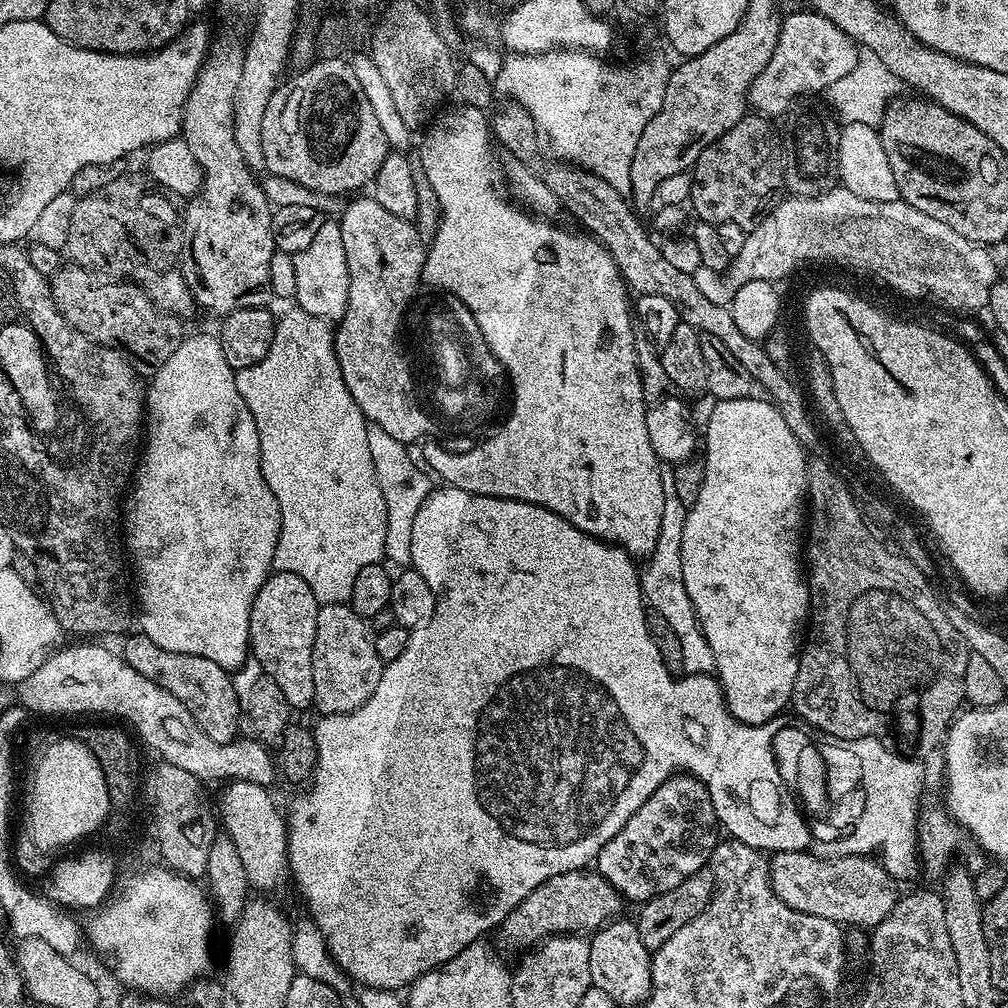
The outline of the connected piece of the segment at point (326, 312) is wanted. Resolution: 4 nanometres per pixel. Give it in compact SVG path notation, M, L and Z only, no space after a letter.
M326 218L306 250L292 257L296 271L298 290L295 303L306 314L329 322L338 322L346 314L346 302L350 290L350 278L346 270L346 250L342 250L342 230L335 219Z

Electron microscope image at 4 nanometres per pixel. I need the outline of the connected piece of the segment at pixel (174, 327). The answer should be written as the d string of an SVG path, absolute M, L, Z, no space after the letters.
M61 266L51 273L50 283L52 301L58 306L62 318L74 326L74 330L96 344L103 344L105 348L123 350L133 361L141 360L149 364L149 369L161 368L185 338L185 321L157 308L151 295L145 289L143 292L128 284L132 282L121 282L79 266Z

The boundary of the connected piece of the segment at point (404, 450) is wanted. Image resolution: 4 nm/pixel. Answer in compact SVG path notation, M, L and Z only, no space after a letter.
M369 424L366 439L370 441L370 458L374 462L374 474L378 478L378 486L382 486L382 498L386 498L386 546L385 557L400 566L411 565L410 538L414 526L414 514L426 502L426 498L434 490L433 477L411 456L409 445L398 442L391 434L386 434L382 426Z

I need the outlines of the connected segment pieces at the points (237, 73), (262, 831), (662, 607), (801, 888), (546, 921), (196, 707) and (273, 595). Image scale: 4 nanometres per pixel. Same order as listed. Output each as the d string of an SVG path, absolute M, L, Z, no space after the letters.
M224 32L211 41L204 67L196 79L186 102L184 118L180 123L182 138L190 146L190 154L200 163L204 182L199 192L191 197L188 213L183 213L184 243L186 255L183 257L182 275L194 294L197 305L205 304L219 314L247 308L263 308L273 299L270 290L270 258L274 251L272 242L273 205L269 204L261 181L255 180L253 169L244 161L234 134L234 102L236 84L242 77L245 41L239 40L232 32Z
M237 779L230 783L220 798L220 808L218 804L221 825L241 855L249 885L255 889L274 888L290 874L287 819L265 785Z
M675 468L662 474L664 505L662 506L662 530L658 530L658 542L654 550L643 561L640 572L640 588L644 591L647 607L662 614L682 646L682 668L688 674L708 674L713 671L712 651L696 623L696 611L686 594L686 582L682 582L682 526L688 517L688 508L678 498L674 486Z
M811 851L803 852L778 852L768 861L768 873L774 894L790 906L790 910L798 910L802 914L814 914L818 918L830 918L835 924L849 926L848 924L857 924L860 928L871 930L877 928L894 910L898 899L897 881L872 856L835 856L827 858L828 860L819 860L816 856L811 856Z
M581 870L554 874L538 890L530 890L519 906L507 916L498 929L500 940L508 948L528 950L548 939L561 934L591 934L603 924L617 919L626 907L620 892L595 870Z
M135 635L123 637L124 661L134 666L134 670L138 670L142 678L150 678L150 682L162 686L162 690L174 694L174 698L178 698L178 702L182 702L182 706L190 710L194 722L198 722L198 726L206 730L206 734L210 734L214 742L228 744L237 739L239 732L236 731L240 728L240 720L242 724L242 697L237 694L232 682L233 673L218 666L218 662L210 662L210 658L198 658L194 654L174 654L170 650L162 650L158 642L150 642L148 636Z
M273 571L268 581L258 590L254 606L250 610L250 634L248 642L251 655L260 664L260 671L269 676L282 690L286 702L293 710L313 707L314 634L318 626L319 602L314 598L314 590L298 574Z

